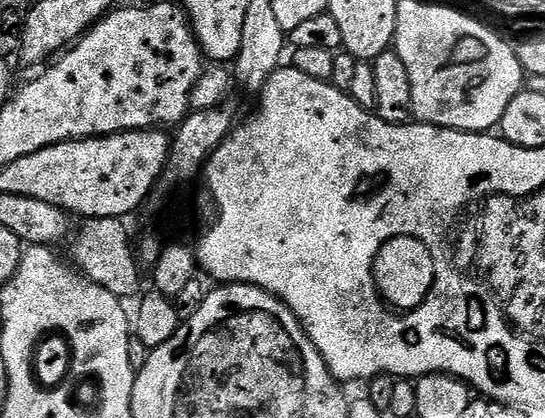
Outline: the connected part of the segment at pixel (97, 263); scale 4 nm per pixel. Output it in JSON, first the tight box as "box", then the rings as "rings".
{"box":[71,218,141,298],"rings":[[[102,218],[101,220],[87,221],[80,233],[75,233],[72,244],[71,263],[83,275],[96,284],[101,284],[110,294],[121,298],[135,297],[141,291],[140,288],[140,270],[137,253],[134,251],[134,244],[128,241],[128,228],[123,219],[120,218]]]}

